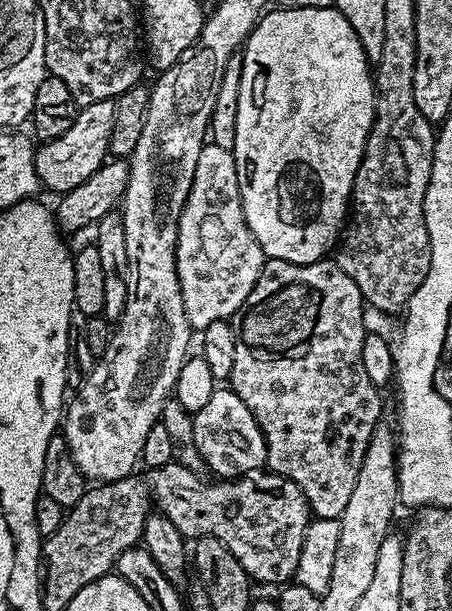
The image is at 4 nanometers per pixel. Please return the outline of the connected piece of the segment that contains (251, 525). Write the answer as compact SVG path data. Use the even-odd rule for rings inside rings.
M175 462L155 469L151 473L152 492L156 495L156 504L159 515L170 518L174 526L185 538L199 538L202 536L213 536L218 538L242 562L242 570L252 577L253 581L264 584L276 584L283 586L296 575L298 558L302 554L302 542L310 523L308 503L290 478L279 476L271 470L257 470L247 472L244 476L235 478L220 478L211 484L208 478L191 473L186 467Z

